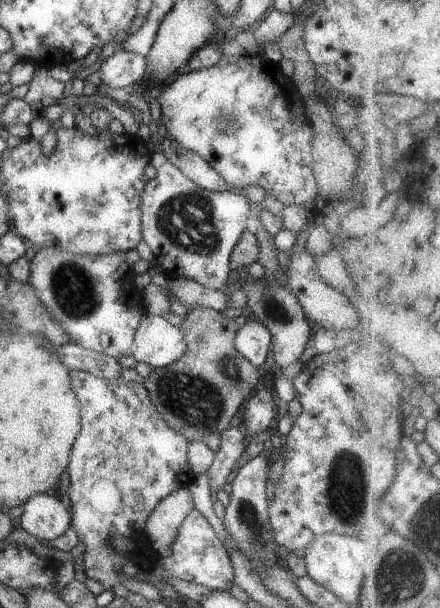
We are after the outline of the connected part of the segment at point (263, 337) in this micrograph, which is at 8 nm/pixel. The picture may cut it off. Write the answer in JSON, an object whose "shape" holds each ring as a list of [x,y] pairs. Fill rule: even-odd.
{"shape":[[[247,318],[246,325],[240,327],[234,339],[234,348],[254,367],[264,364],[270,351],[270,331],[254,319]]]}

